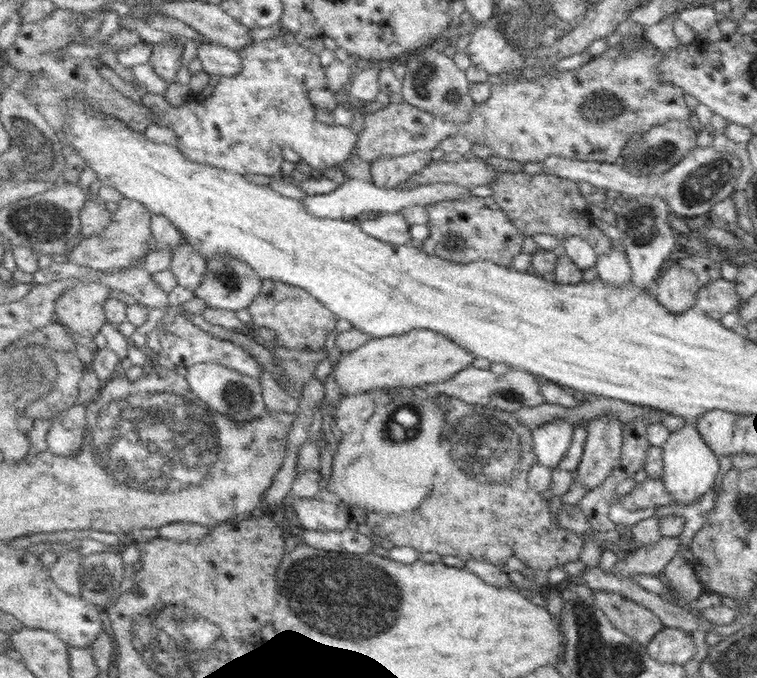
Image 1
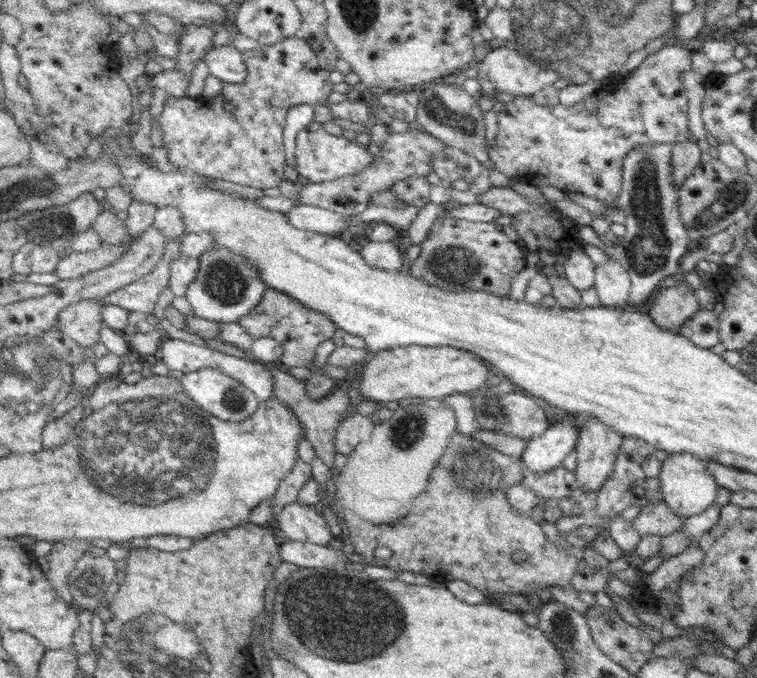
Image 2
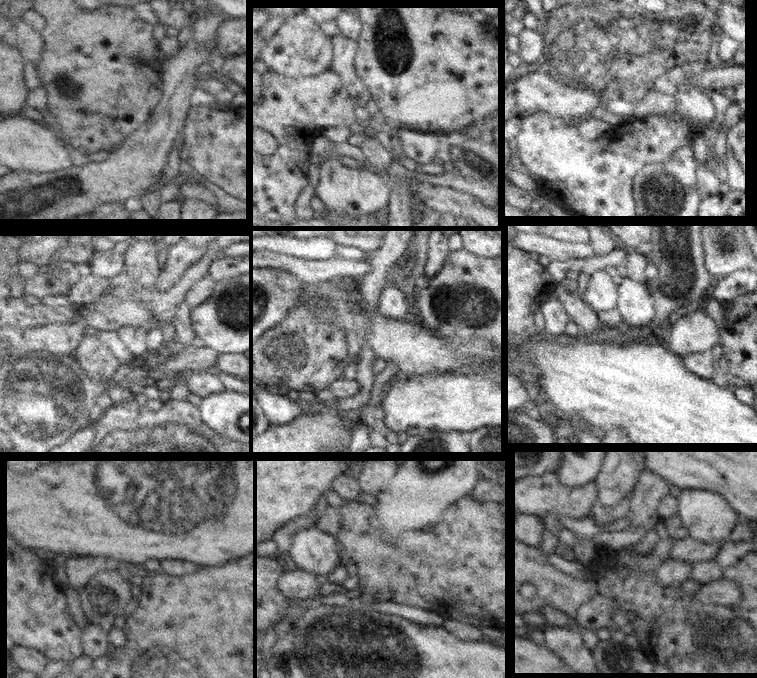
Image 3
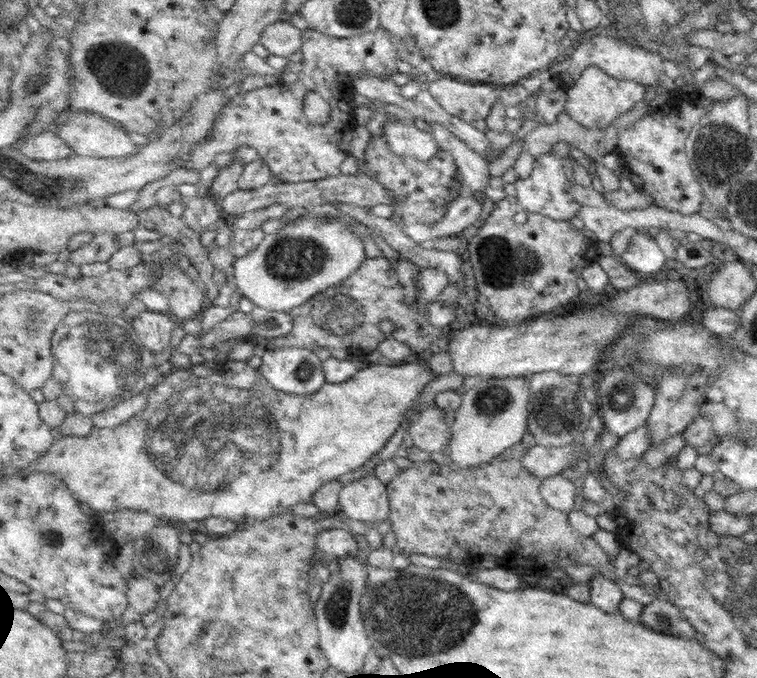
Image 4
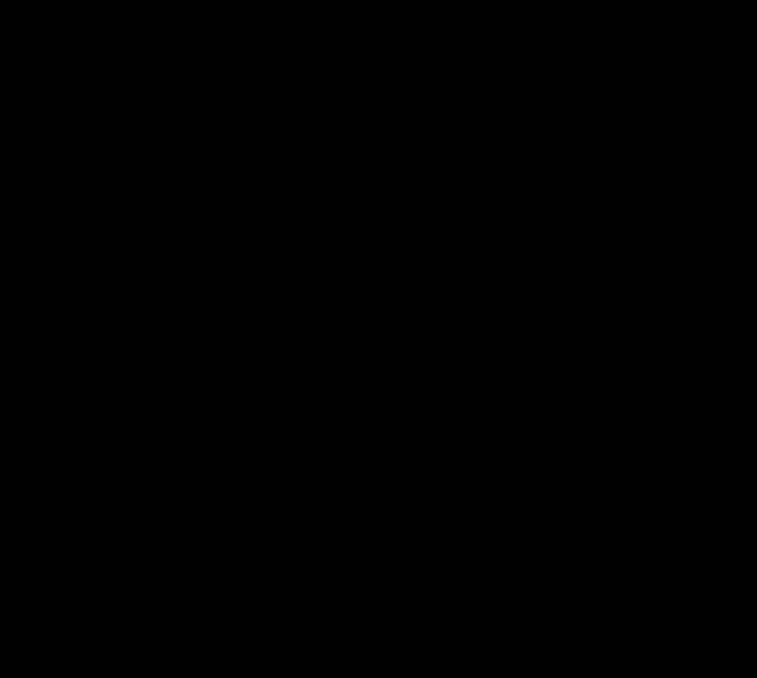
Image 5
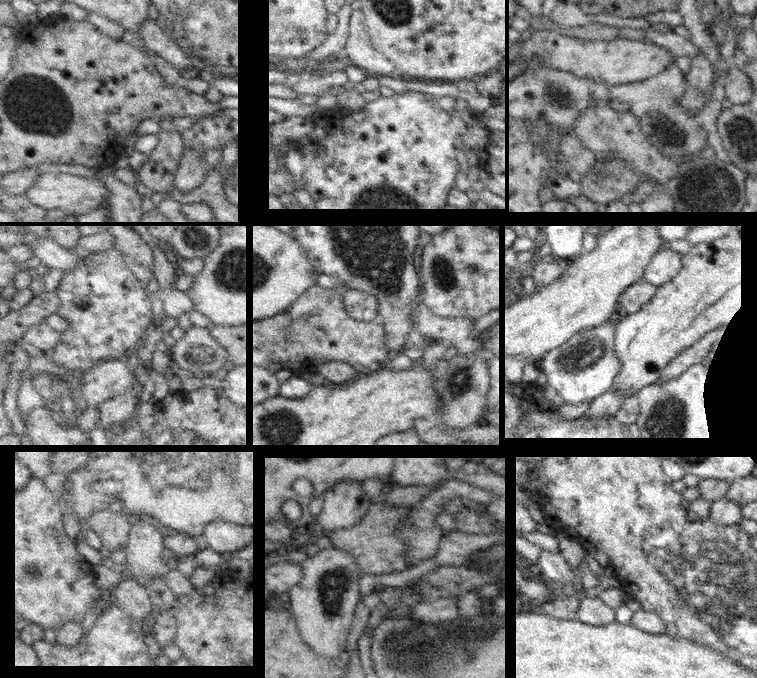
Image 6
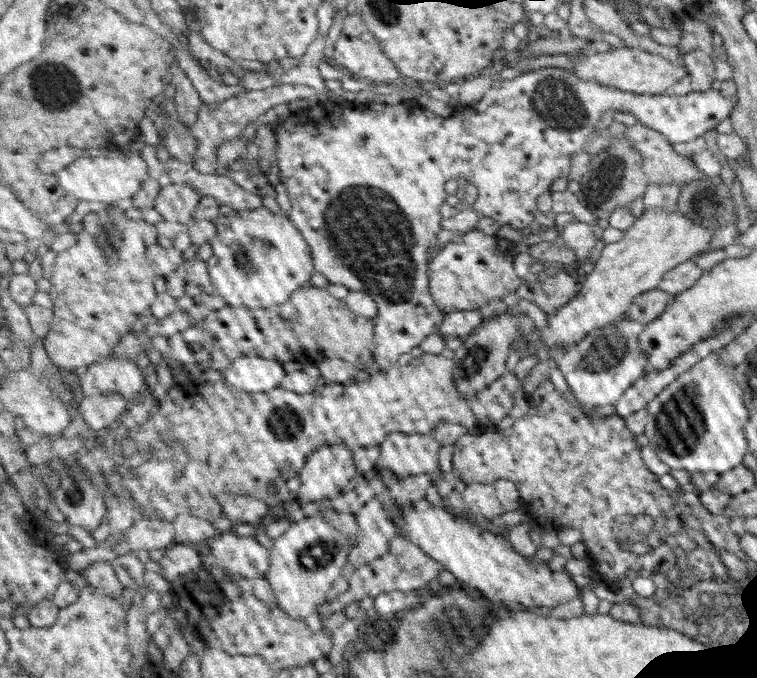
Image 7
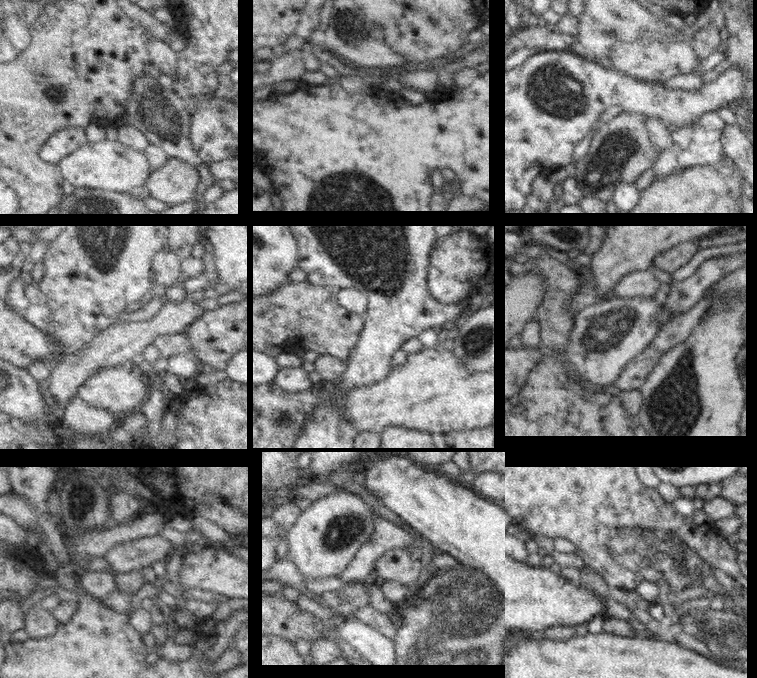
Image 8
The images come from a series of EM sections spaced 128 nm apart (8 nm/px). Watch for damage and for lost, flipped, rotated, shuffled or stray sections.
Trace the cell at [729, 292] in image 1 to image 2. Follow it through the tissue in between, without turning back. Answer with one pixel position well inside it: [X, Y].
[703, 330]

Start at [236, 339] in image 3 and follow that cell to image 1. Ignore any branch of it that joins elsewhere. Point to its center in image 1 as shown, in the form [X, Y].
[232, 284]

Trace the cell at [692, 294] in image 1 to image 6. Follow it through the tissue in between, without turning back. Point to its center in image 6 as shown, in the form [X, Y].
[666, 265]

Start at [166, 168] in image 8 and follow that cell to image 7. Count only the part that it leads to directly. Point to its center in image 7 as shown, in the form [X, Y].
[178, 203]

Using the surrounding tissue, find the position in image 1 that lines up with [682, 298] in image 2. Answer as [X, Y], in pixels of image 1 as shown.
[682, 266]

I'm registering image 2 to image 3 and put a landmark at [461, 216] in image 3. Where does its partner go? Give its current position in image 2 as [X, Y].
[443, 176]

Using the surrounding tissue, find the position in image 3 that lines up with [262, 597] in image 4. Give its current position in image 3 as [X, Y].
[215, 637]

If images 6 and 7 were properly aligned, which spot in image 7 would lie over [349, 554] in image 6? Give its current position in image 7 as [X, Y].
[322, 534]

